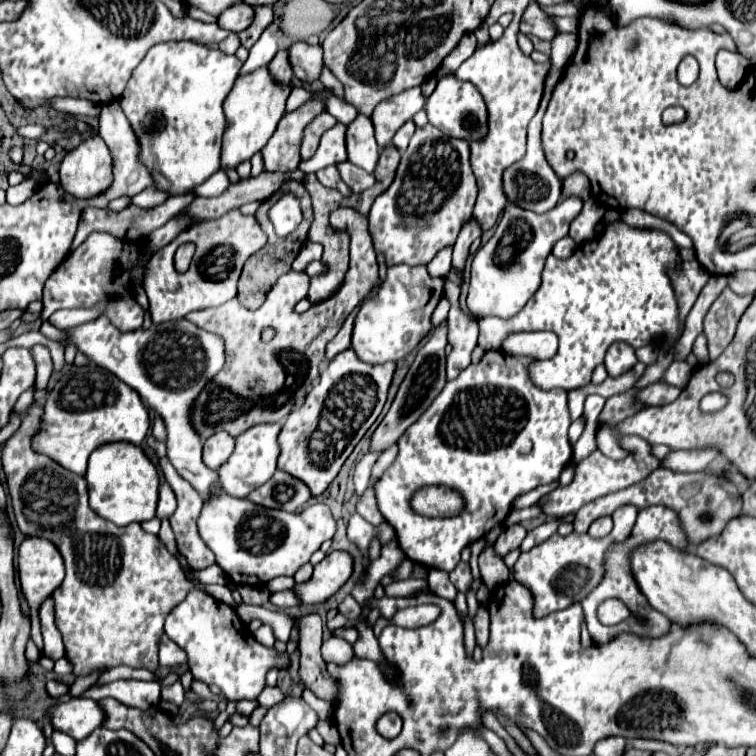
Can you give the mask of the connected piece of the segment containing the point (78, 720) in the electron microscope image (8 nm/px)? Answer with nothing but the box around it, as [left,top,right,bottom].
[50,698,104,740]

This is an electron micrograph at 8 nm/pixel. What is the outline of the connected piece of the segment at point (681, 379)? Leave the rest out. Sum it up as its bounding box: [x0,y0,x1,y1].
[662,360,692,388]

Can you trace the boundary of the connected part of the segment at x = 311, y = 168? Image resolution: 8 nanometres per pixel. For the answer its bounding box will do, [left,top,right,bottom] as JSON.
[298,124,346,174]

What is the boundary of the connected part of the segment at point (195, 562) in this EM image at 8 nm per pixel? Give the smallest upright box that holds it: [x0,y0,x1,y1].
[160,458,214,570]

